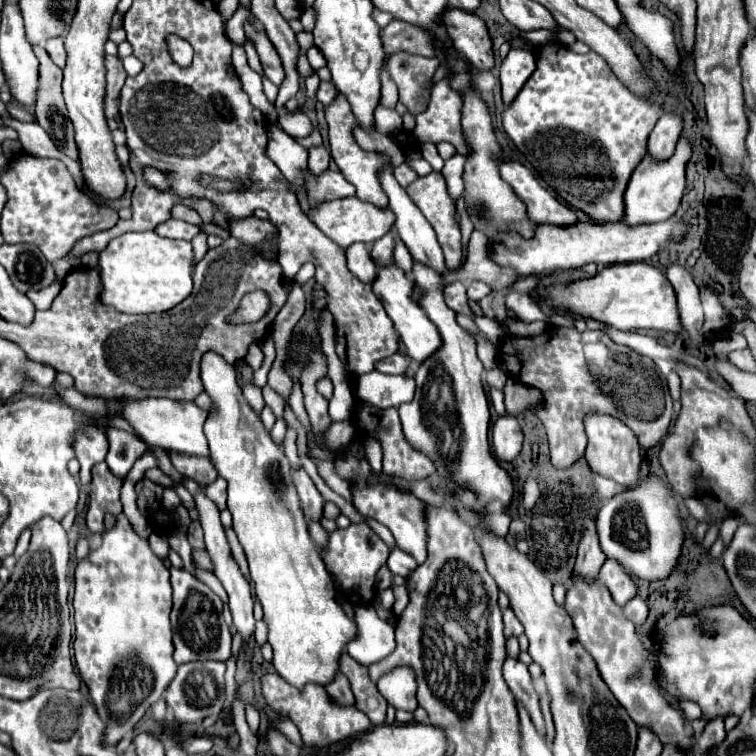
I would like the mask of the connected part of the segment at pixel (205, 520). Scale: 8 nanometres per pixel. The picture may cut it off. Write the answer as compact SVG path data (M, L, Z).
M199 485L201 491L193 495L195 499L195 505L197 505L197 511L199 511L199 521L201 521L201 527L205 531L205 549L211 557L211 563L213 563L213 573L217 575L217 579L223 583L227 595L229 595L229 607L231 607L231 613L233 613L233 625L237 627L237 631L243 635L243 639L247 639L249 635L253 635L255 631L255 619L253 619L253 597L251 597L251 587L249 583L245 581L243 573L239 571L239 565L237 561L233 559L231 555L231 549L229 549L229 543L227 543L227 535L225 535L225 527L219 519L219 509L217 505L205 495L205 485Z

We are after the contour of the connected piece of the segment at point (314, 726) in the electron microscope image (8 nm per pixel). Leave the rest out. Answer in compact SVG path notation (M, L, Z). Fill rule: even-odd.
M265 673L261 677L261 693L263 693L265 701L269 703L269 707L277 715L291 719L297 725L297 729L301 731L303 741L313 747L325 747L329 743L337 743L337 741L355 737L357 733L371 729L371 721L363 711L357 711L355 705L337 707L337 703L333 703L333 699L329 699L329 693L325 691L325 687L315 685L315 683L309 683L309 687L305 687L305 691L297 691L297 687L285 683L285 679L281 679L277 673Z

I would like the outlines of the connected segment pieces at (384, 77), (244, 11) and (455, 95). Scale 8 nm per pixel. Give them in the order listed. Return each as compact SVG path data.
M381 71L381 103L385 107L395 107L397 105L397 87L385 71Z
M239 5L237 11L233 13L233 17L227 21L227 37L229 37L231 41L235 41L235 43L239 43L239 45L245 43L243 23L245 23L245 19L247 19L249 15L251 15L251 13L249 13L249 7Z
M443 77L435 87L429 101L429 107L419 113L413 137L419 143L441 143L447 141L455 147L457 153L469 155L469 143L461 131L461 107L463 95L455 91L449 83L449 77Z

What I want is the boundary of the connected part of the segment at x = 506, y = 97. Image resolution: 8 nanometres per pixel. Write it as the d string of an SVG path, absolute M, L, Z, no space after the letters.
M511 49L501 65L501 93L503 103L509 105L515 101L525 81L535 71L535 55L523 49Z

